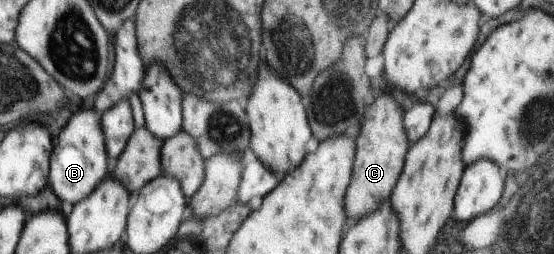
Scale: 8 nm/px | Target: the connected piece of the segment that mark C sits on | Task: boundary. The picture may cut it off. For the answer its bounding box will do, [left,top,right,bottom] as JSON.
[345,95,408,222]

